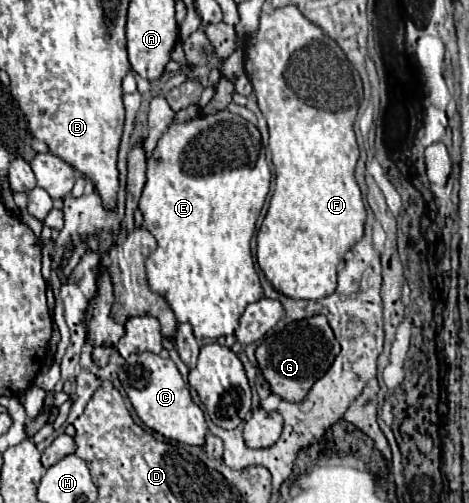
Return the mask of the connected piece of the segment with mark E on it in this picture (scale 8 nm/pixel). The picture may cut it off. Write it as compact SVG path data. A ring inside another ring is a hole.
M220 111L214 115L202 115L196 119L190 119L186 123L174 123L158 141L152 159L148 161L148 171L146 171L146 185L140 197L140 211L144 215L144 227L156 237L158 247L154 253L150 253L150 257L146 259L146 273L148 273L148 283L150 289L154 293L160 293L162 297L166 297L166 301L170 303L172 311L176 313L176 319L180 323L190 323L194 329L196 339L218 339L218 337L226 337L226 335L234 335L234 331L238 329L238 319L242 317L242 311L246 309L248 303L258 301L262 297L262 285L260 285L260 277L256 273L254 267L254 259L252 259L252 251L250 251L250 241L252 235L256 231L256 221L260 217L260 211L264 207L266 195L270 191L270 169L268 163L264 159L264 163L260 163L260 155L262 155L262 139L260 139L260 131L248 123L246 119L242 119L240 115L232 115L230 111Z

